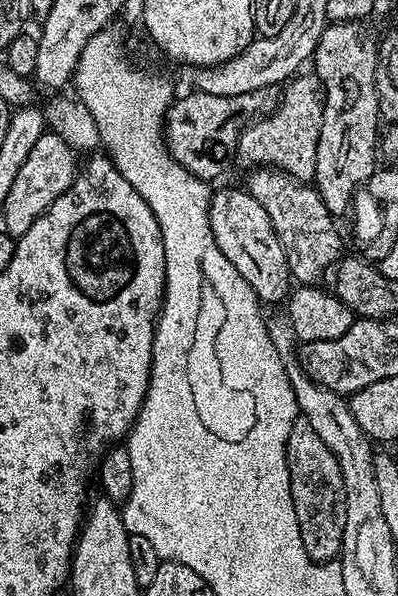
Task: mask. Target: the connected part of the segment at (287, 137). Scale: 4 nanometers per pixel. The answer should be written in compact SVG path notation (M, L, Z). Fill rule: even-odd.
M302 72L285 83L282 92L283 94L280 94L274 109L269 114L259 117L243 130L238 141L236 158L247 162L247 167L283 170L284 173L291 174L298 181L309 183L316 172L316 144L320 140L320 124L324 116L322 82L318 79L317 74Z

